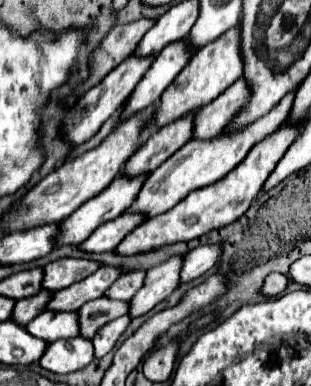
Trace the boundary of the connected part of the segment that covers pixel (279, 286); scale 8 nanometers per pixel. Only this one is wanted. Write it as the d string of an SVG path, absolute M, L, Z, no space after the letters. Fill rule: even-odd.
M269 274L261 286L261 294L267 298L279 296L287 288L287 276L283 274Z

